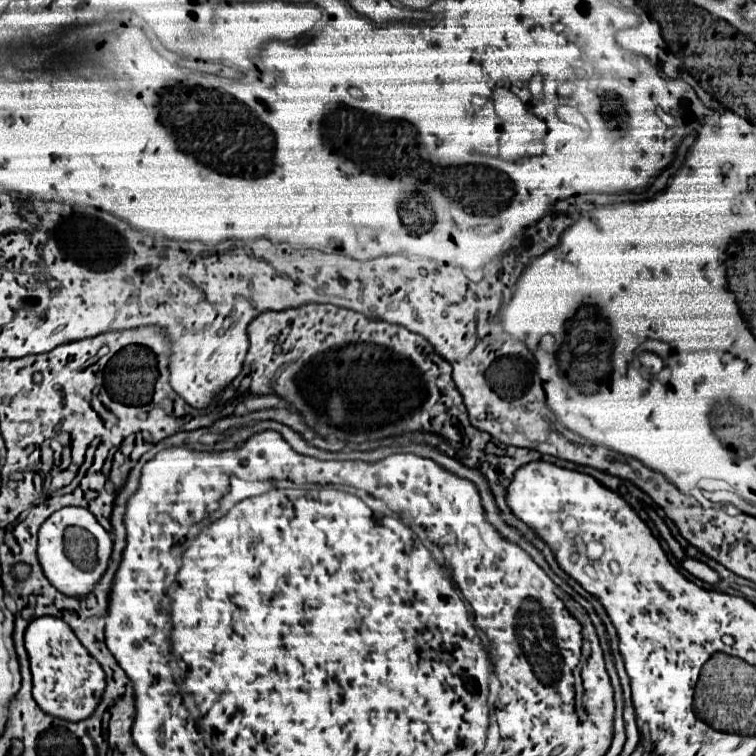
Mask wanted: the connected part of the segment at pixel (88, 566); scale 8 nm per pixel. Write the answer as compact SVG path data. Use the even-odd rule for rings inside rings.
M62 507L52 513L40 527L38 533L38 559L50 579L50 583L70 595L84 597L92 591L94 583L102 577L108 567L112 551L110 535L96 521L96 517L84 507ZM78 525L78 527L76 527Z

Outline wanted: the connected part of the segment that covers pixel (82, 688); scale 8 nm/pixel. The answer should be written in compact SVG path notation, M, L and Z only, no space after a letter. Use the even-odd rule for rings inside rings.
M36 617L24 635L32 671L32 697L38 707L60 719L80 721L92 715L104 693L104 671L96 659L84 649L74 631L56 617Z

